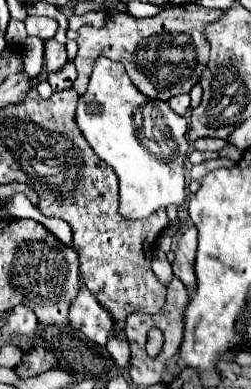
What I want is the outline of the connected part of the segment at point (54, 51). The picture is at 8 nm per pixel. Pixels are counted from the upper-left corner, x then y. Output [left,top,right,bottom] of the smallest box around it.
[45,39,67,73]

